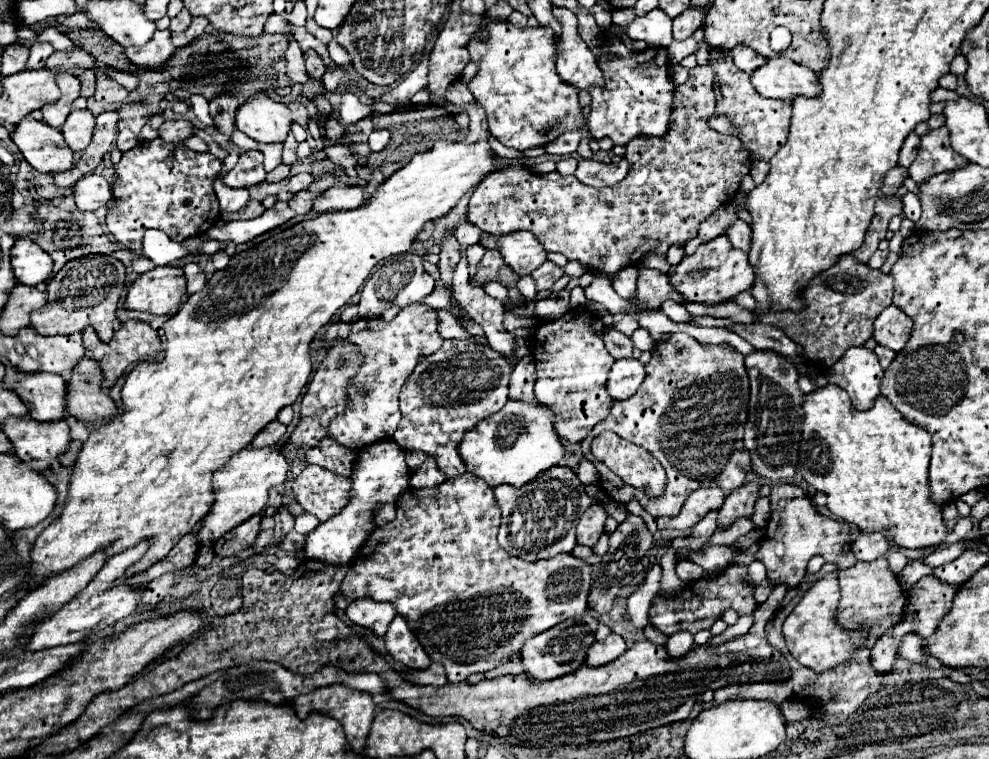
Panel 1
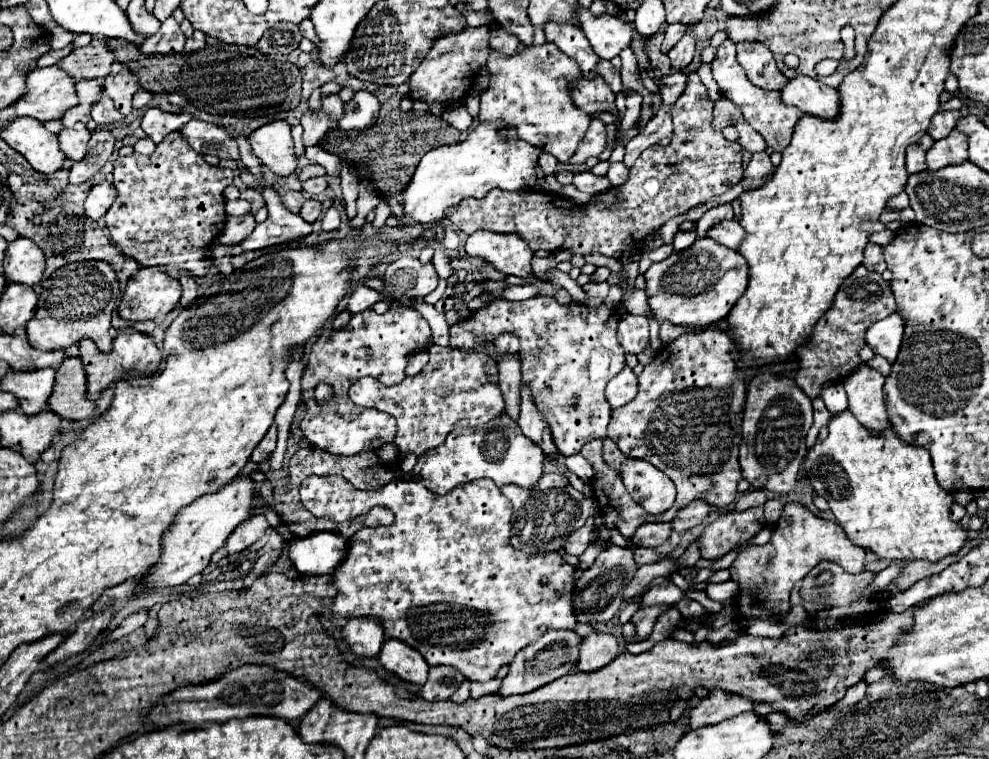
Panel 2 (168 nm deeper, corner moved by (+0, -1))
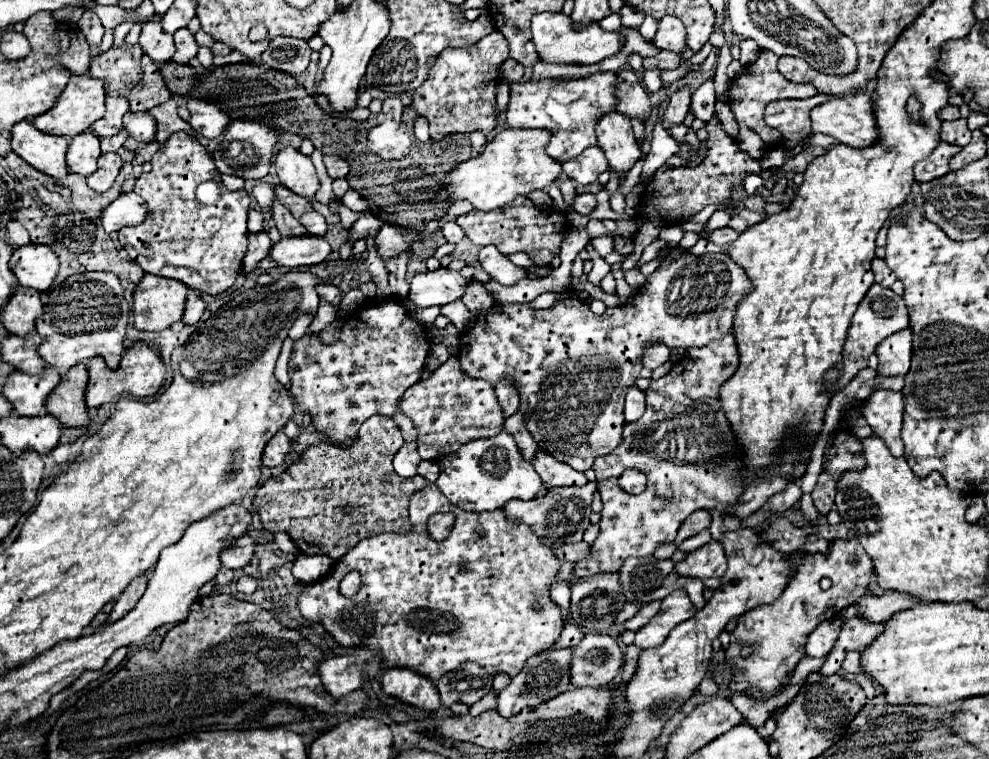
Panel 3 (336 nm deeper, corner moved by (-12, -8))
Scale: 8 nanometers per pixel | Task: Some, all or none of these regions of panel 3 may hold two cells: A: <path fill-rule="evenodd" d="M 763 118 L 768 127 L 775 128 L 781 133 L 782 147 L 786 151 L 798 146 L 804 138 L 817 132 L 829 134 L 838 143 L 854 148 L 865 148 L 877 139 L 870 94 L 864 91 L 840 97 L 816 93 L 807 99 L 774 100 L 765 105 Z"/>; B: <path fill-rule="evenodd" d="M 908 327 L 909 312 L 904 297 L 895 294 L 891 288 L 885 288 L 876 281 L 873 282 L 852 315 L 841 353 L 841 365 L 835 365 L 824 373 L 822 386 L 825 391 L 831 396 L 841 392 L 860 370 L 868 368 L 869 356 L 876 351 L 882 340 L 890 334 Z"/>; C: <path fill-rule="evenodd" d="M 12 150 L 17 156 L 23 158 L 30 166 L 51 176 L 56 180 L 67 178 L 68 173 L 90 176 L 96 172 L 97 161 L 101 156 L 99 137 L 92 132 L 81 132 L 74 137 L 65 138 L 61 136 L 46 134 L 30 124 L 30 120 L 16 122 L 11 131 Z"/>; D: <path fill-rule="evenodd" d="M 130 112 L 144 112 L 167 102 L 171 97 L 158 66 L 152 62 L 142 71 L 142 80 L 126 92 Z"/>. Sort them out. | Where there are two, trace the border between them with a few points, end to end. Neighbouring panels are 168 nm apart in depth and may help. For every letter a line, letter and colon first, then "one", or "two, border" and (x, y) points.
A: two, border (829, 96), (808, 113), (813, 132)
B: one
C: two, border (68, 140), (65, 162), (69, 172)
D: one

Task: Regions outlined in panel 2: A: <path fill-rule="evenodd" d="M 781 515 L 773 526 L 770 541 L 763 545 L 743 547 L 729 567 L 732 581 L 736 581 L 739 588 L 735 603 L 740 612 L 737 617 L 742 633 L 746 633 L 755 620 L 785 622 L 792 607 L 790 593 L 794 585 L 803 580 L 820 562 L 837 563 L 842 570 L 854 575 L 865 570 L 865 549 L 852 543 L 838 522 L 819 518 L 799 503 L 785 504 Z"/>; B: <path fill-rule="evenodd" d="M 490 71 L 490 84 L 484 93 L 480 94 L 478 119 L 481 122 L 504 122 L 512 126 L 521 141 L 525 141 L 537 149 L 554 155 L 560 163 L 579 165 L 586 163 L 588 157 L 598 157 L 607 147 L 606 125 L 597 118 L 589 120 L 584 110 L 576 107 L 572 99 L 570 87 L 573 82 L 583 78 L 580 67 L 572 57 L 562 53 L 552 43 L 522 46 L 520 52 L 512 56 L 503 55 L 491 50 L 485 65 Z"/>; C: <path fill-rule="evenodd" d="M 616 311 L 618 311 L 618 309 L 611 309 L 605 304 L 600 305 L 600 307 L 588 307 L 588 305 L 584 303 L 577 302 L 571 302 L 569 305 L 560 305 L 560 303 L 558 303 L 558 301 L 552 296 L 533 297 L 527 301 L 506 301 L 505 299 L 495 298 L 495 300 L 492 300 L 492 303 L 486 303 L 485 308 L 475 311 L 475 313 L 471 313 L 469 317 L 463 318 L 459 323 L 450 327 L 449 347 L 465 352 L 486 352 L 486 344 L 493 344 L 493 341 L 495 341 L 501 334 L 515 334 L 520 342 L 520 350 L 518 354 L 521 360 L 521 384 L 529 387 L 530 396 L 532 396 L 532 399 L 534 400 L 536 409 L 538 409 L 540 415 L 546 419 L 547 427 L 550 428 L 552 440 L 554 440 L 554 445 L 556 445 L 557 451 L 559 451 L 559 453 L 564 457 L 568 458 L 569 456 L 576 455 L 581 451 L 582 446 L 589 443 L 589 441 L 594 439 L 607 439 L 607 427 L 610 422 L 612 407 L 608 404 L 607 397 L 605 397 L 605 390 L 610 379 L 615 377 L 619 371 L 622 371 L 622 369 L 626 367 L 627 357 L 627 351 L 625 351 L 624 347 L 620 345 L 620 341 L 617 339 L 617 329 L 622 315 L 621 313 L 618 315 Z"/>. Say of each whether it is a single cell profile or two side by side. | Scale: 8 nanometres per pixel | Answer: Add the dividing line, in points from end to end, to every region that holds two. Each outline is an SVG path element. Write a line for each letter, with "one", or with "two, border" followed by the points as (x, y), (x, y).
A: one
B: two, border (591, 120), (579, 141), (567, 162)
C: one

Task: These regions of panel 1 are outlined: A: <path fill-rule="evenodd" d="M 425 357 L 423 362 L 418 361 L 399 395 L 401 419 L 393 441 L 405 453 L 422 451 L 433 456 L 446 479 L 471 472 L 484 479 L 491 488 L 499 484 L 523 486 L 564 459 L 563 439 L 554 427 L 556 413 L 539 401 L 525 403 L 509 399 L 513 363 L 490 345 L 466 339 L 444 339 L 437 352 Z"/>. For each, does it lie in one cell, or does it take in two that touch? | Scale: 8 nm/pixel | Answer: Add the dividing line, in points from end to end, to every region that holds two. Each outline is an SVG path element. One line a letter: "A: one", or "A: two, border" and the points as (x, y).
A: two, border (509, 399), (500, 409), (481, 419), (463, 434), (459, 441), (458, 455), (467, 471)

